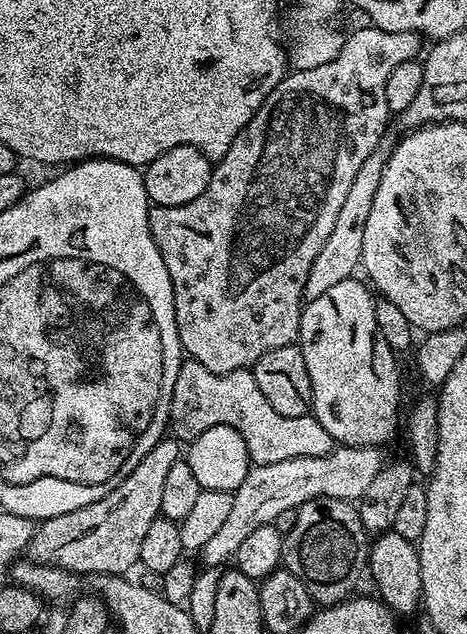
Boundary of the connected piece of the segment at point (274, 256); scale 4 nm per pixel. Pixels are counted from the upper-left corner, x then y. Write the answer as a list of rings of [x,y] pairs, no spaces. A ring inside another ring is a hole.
[[[375,26],[359,31],[351,30],[343,38],[340,53],[336,53],[332,61],[327,61],[325,65],[320,65],[316,69],[291,70],[278,82],[276,89],[268,93],[264,105],[260,105],[252,121],[248,121],[248,125],[238,134],[236,141],[232,141],[228,153],[221,155],[213,164],[208,189],[204,189],[204,193],[200,193],[196,201],[188,201],[188,205],[175,207],[151,206],[150,228],[152,237],[156,241],[156,249],[160,249],[160,257],[164,257],[164,265],[168,265],[168,277],[172,281],[174,312],[182,350],[189,358],[204,365],[204,369],[217,375],[244,371],[253,368],[255,361],[264,357],[264,353],[291,346],[297,340],[304,306],[302,298],[304,281],[308,281],[308,269],[312,269],[312,261],[316,261],[320,249],[324,249],[324,241],[328,241],[328,236],[332,234],[332,225],[336,225],[336,216],[344,206],[344,201],[348,197],[348,188],[356,178],[356,172],[360,169],[360,165],[364,165],[364,161],[368,161],[368,157],[378,148],[379,143],[383,142],[385,135],[382,134],[386,131],[386,122],[392,119],[388,101],[384,101],[384,85],[388,81],[388,76],[396,70],[396,65],[404,65],[404,61],[419,58],[423,50],[422,43],[424,44],[423,36],[416,33],[388,33]]]

